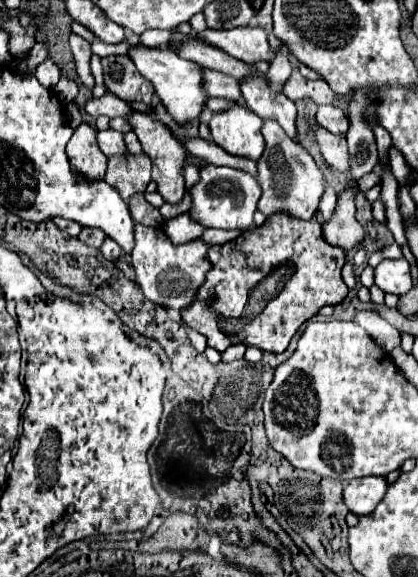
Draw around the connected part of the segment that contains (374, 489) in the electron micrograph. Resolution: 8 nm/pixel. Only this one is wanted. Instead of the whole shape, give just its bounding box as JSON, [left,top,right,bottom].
[344,478,388,516]

